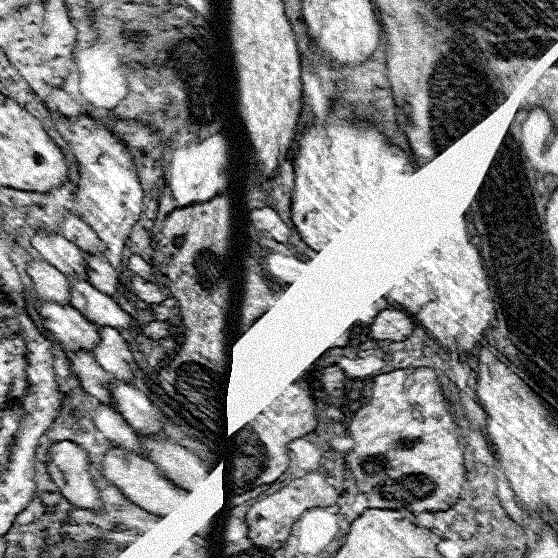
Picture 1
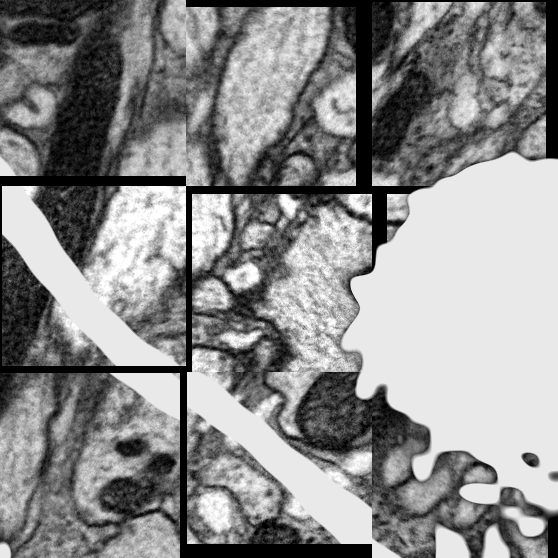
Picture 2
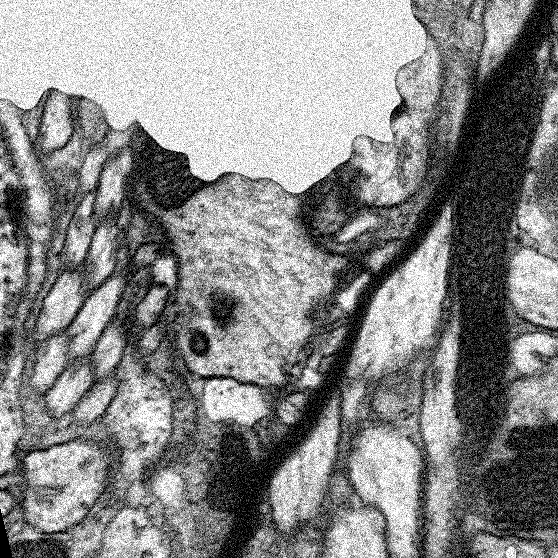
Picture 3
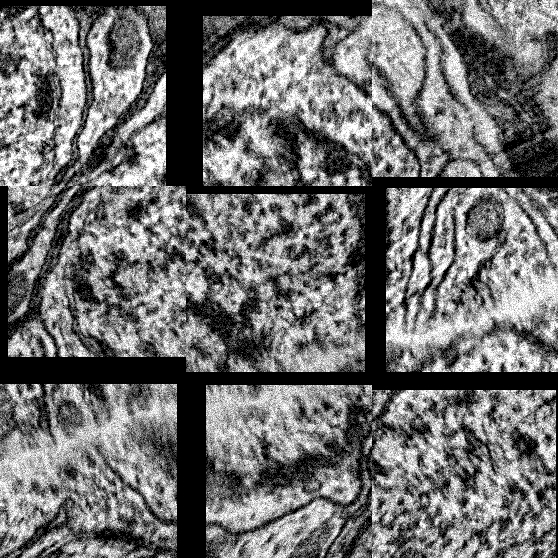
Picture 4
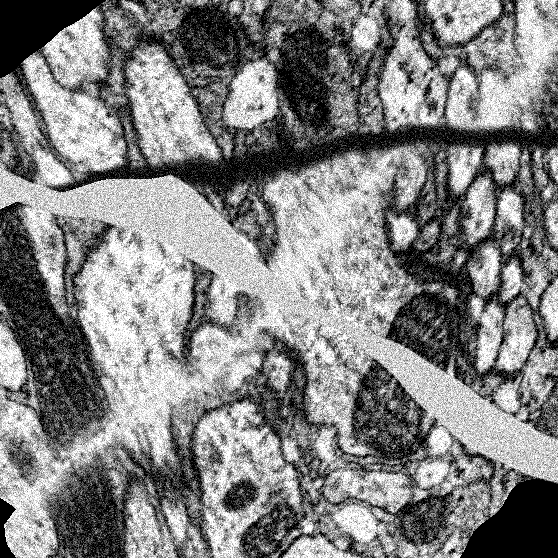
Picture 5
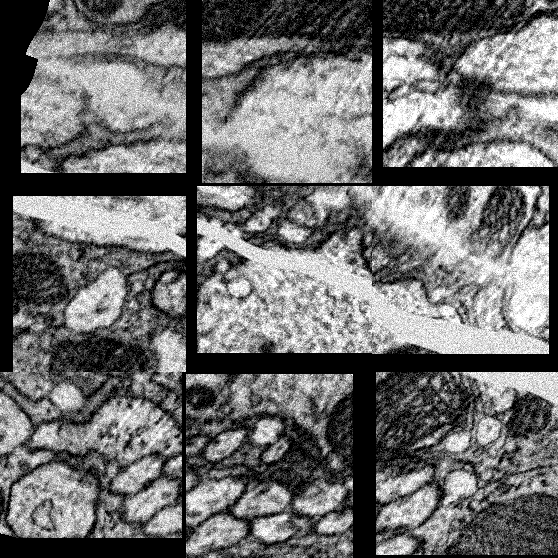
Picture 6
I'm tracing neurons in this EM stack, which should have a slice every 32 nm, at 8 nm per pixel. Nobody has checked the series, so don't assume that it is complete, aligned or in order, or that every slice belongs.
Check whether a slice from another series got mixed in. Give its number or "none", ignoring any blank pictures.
4

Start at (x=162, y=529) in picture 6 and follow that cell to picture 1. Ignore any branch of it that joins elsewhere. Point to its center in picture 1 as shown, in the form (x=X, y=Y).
(x=56, y=289)

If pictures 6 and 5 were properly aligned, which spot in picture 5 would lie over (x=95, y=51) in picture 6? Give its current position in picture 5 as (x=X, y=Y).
(x=38, y=124)

